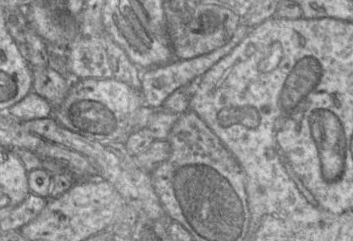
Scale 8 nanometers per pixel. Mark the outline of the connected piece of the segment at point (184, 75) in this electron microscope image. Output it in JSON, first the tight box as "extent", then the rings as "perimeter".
{"extent":[141,23,250,109],"perimeter":[[[244,23],[236,28],[232,38],[222,47],[192,59],[171,62],[142,70],[141,93],[144,105],[161,109],[165,99],[175,90],[199,78],[221,58],[229,54],[250,31]]]}

